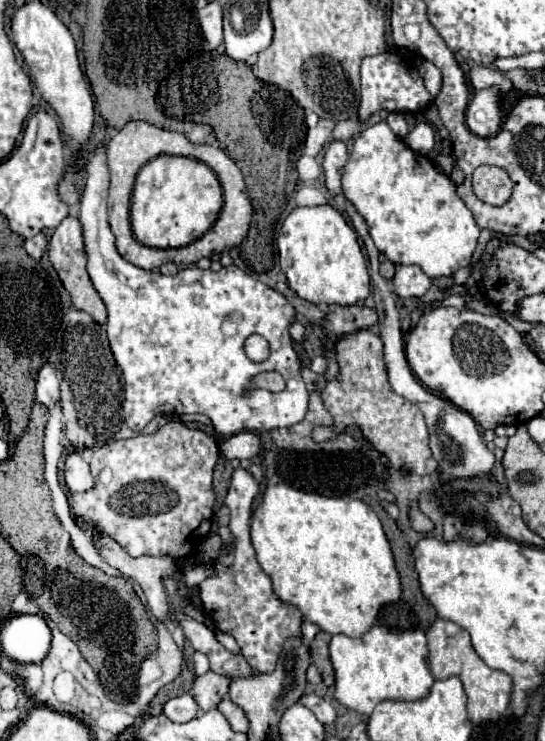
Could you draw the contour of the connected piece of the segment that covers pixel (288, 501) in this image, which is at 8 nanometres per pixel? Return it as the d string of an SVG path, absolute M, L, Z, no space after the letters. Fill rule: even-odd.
M280 483L266 489L262 503L254 509L250 533L256 559L262 571L272 579L274 593L282 601L296 605L308 621L330 635L342 633L348 637L360 637L376 623L382 605L400 599L400 577L382 523L376 513L358 499L326 497Z

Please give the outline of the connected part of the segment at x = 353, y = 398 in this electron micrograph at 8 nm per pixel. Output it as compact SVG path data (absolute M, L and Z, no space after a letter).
M358 331L342 337L336 343L336 359L340 365L340 379L328 381L322 391L324 407L330 413L330 395L334 397L334 429L328 425L318 425L312 431L312 441L324 443L344 432L346 425L358 425L364 437L374 445L378 453L384 453L390 465L398 471L408 471L416 475L428 475L436 469L428 447L428 429L424 415L404 397L396 395L388 383L386 363L384 363L384 343L374 331Z

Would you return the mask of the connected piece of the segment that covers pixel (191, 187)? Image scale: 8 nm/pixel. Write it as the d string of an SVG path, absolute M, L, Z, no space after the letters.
M160 155L148 161L136 177L130 207L132 233L146 247L184 247L200 239L214 225L220 209L222 187L208 165L188 157Z

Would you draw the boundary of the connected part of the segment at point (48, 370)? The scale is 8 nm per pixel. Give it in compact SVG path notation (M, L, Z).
M44 363L38 374L36 382L36 401L48 407L60 399L60 382L56 377L56 365Z

